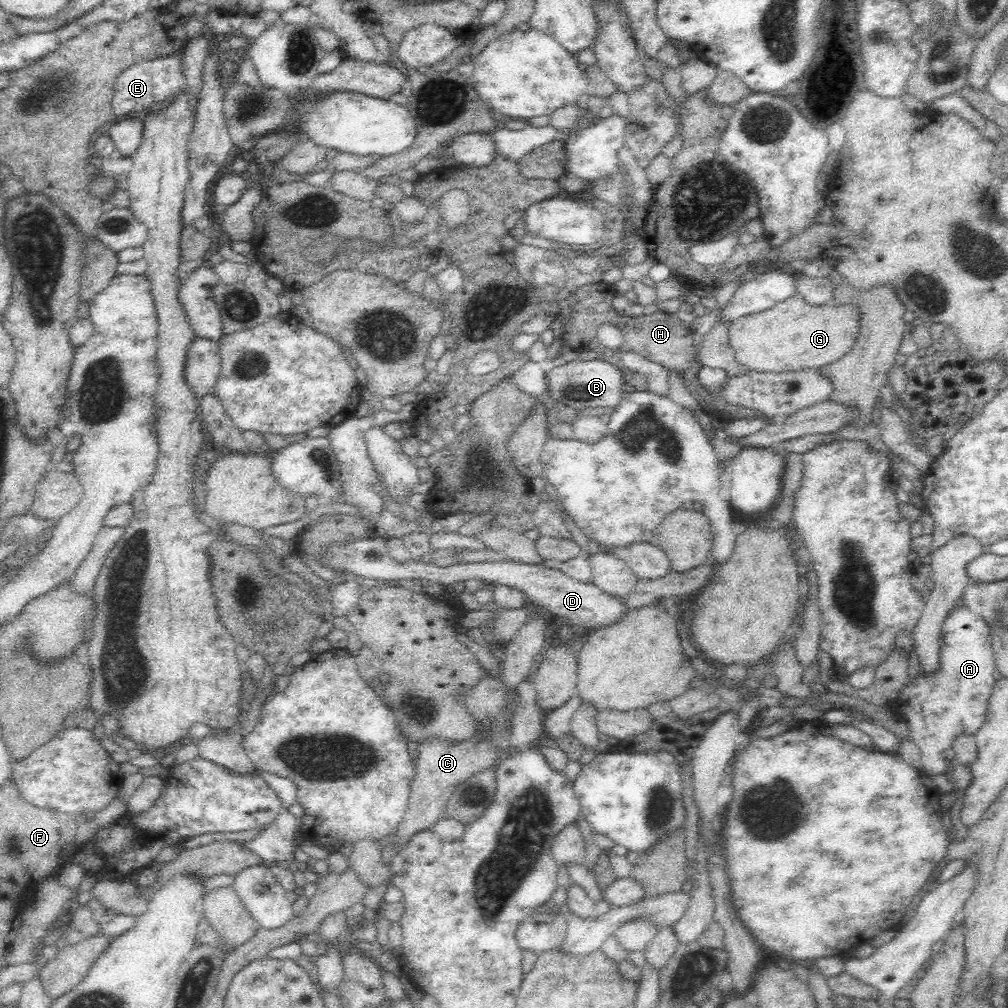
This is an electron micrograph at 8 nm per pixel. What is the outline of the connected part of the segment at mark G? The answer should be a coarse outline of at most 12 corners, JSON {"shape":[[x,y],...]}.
{"shape":[[794,294],[731,322],[747,370],[819,369],[859,333],[853,304]]}

